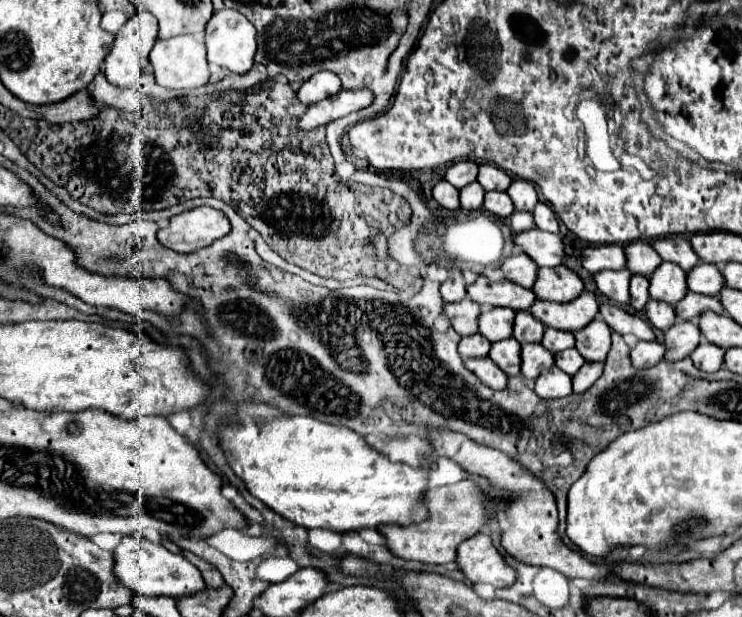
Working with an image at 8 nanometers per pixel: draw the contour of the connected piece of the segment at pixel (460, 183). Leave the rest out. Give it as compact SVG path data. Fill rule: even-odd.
M462 160L462 162L456 162L448 168L446 172L446 180L454 186L454 188L464 188L466 184L472 184L476 180L476 174L478 174L478 162L474 160Z

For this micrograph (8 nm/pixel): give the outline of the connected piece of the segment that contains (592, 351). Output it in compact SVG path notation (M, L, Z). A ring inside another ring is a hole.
M592 320L586 328L574 332L576 350L588 362L604 362L610 350L610 328L604 320Z

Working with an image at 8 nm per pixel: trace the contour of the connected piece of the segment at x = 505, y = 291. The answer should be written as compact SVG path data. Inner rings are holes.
M478 276L478 280L470 286L466 286L466 292L470 296L470 300L474 300L476 304L490 304L490 306L506 306L512 310L518 310L518 306L532 306L536 296L532 290L522 288L510 280L502 280L502 282L490 282L484 276Z

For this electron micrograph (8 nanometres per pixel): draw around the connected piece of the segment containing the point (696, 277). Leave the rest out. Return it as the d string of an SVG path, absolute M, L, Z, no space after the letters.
M700 262L696 264L692 270L686 272L686 286L692 292L700 292L700 294L718 294L724 286L722 280L722 272L718 270L716 264L706 264Z

